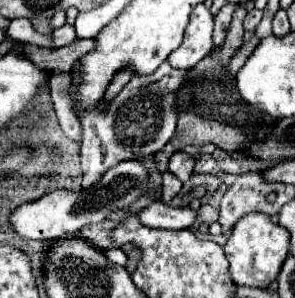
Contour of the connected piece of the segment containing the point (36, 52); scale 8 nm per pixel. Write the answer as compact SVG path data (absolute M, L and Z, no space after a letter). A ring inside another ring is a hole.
M75 39L71 45L65 45L61 49L47 49L33 43L19 43L23 55L39 69L43 71L69 71L85 51L91 51L91 45L95 45L93 39Z

